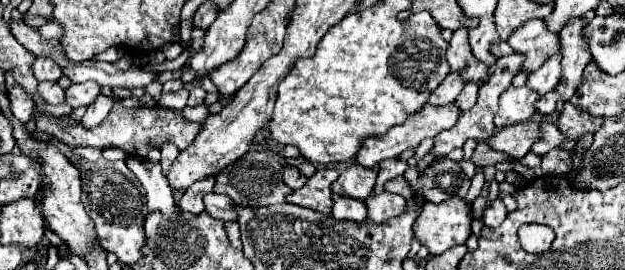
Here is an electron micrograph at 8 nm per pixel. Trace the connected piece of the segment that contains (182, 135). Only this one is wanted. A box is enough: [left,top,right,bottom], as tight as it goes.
[34,96,200,156]

